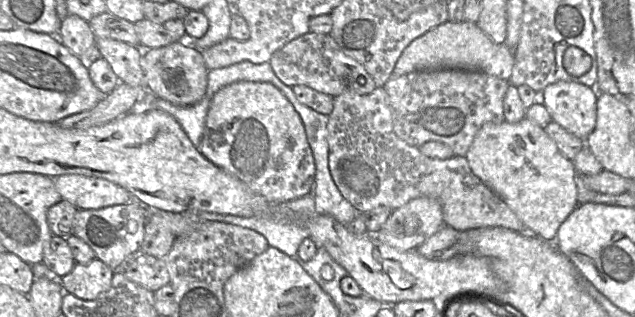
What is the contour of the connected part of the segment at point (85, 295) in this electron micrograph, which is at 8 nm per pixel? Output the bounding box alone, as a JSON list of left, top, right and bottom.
[61,259,114,300]

